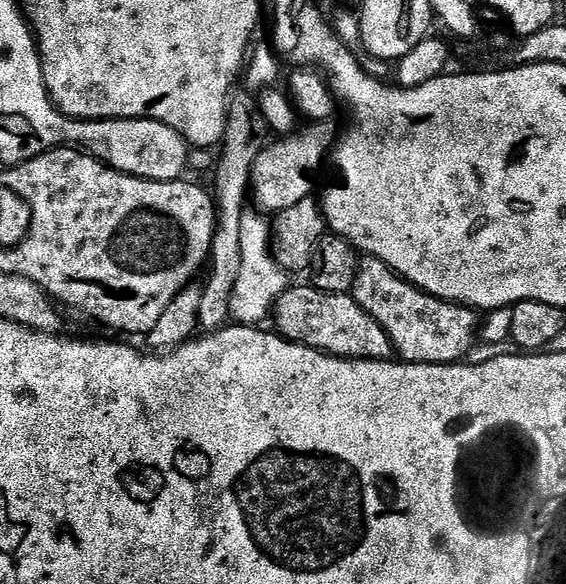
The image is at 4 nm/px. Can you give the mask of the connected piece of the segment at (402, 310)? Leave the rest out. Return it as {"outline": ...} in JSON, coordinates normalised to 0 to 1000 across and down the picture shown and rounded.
{"outline":[[[636,440],[633,471],[622,486],[622,509],[668,546],[668,560],[682,567],[693,582],[693,596],[705,616],[730,625],[804,625],[818,620],[843,596],[852,543],[843,531],[806,515],[784,515],[777,509],[746,498],[716,481],[675,443]]]}

